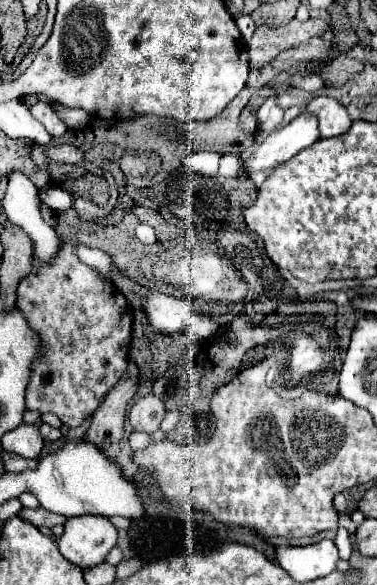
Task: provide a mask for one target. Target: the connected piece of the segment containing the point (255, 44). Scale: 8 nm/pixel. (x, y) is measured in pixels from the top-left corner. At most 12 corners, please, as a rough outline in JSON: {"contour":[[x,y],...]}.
{"contour":[[293,18],[259,26],[247,42],[251,68],[323,36],[327,22]]}

